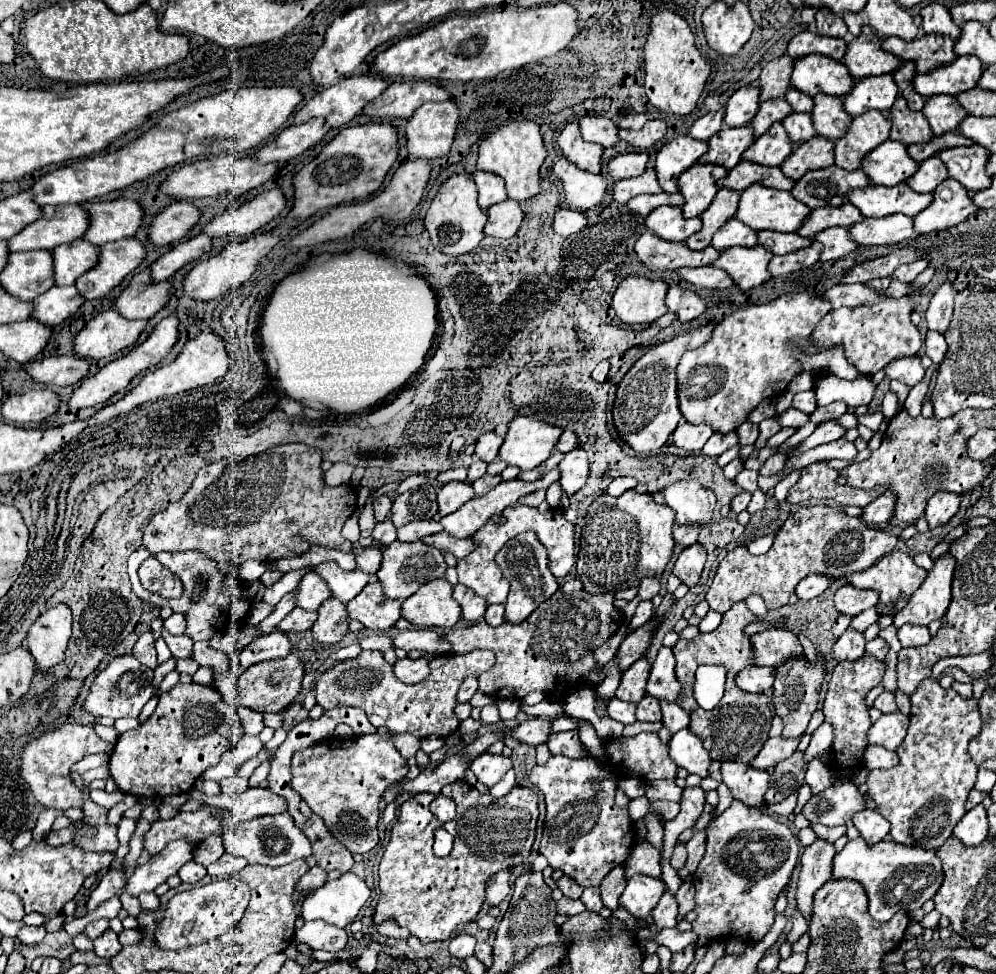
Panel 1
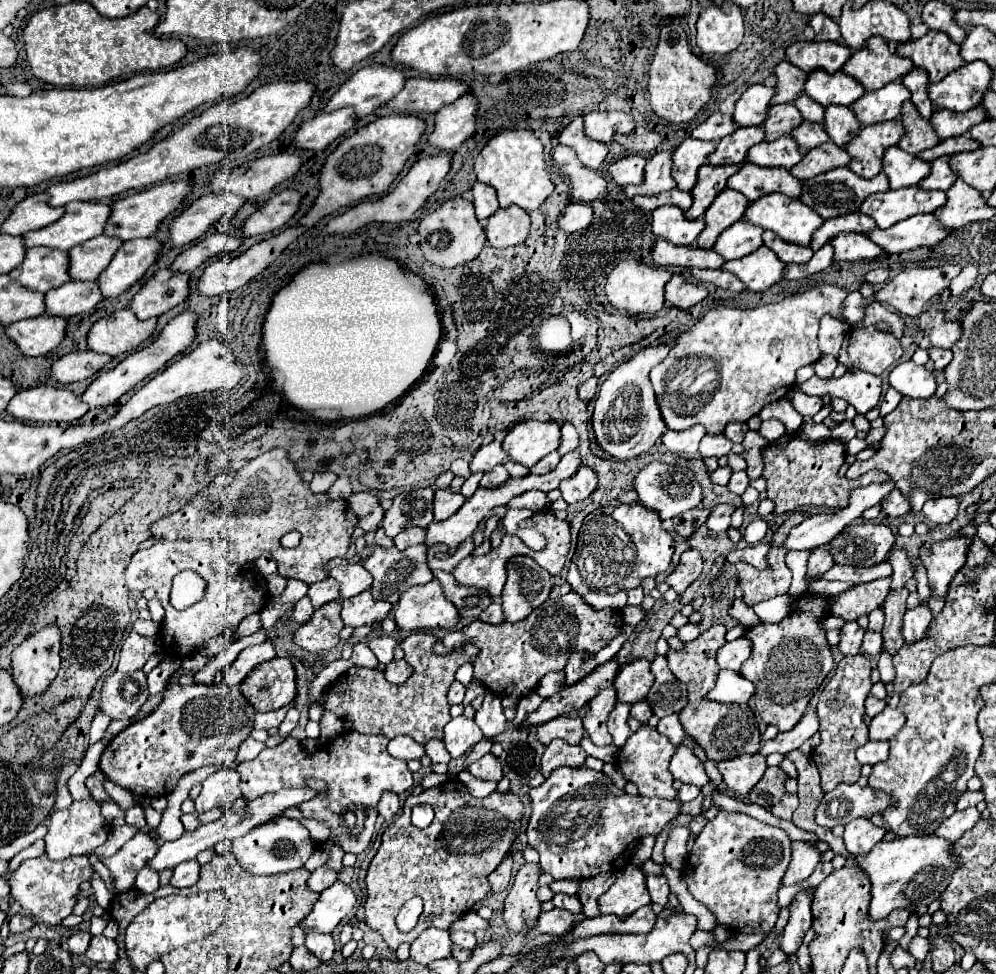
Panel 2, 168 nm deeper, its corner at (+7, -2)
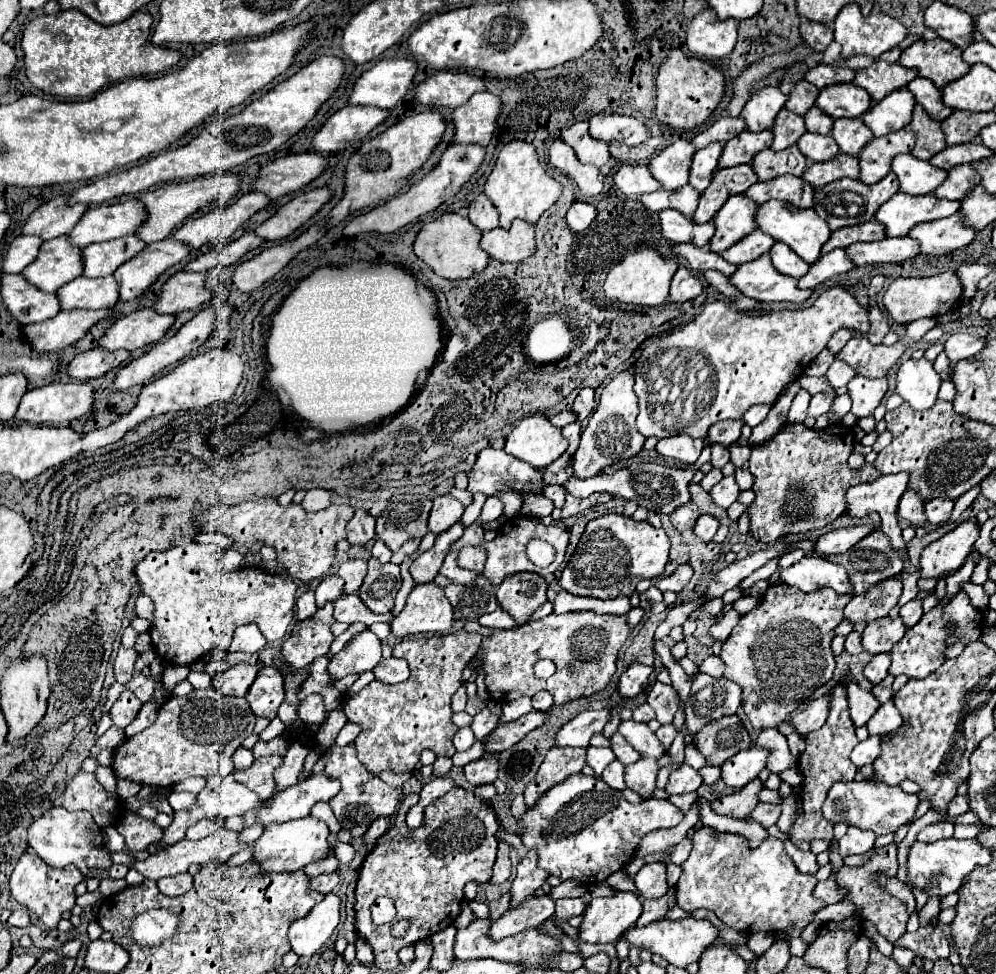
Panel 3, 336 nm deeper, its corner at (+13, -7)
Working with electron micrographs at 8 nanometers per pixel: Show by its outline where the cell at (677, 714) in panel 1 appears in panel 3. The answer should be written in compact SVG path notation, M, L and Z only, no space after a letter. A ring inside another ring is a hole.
M664 725L664 727L660 727L660 729L656 731L656 735L658 735L660 743L664 745L664 749L668 749L668 747L672 745L674 737L676 737L676 729L674 729L674 725Z

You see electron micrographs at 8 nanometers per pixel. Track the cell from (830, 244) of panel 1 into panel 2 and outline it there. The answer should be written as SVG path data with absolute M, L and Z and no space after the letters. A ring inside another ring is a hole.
M844 232L838 234L836 238L830 240L834 248L834 260L864 260L864 258L876 258L882 254L882 248L878 248L868 236L864 234L854 234L854 232Z

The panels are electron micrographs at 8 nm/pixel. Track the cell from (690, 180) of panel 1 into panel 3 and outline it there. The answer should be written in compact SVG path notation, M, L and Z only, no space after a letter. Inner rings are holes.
M738 165L730 169L720 169L714 173L714 183L702 193L700 205L694 213L694 221L708 223L720 211L720 207L732 195L742 195L750 185L758 181L752 165Z

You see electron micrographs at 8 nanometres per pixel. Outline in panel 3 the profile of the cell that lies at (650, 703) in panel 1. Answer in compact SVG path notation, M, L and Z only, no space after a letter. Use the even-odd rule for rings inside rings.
M648 703L638 705L638 707L634 709L634 721L648 723L648 721L652 721L652 719L656 719L656 713L654 713L654 709L652 709Z

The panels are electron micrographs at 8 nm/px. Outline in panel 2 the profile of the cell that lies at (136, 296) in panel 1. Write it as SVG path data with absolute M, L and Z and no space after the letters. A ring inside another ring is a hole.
M158 270L132 298L130 310L140 318L158 318L188 296L190 274L174 274L170 270Z

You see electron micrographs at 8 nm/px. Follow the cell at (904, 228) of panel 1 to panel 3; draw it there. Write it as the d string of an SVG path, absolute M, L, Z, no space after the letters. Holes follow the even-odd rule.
M956 213L946 219L916 225L908 233L908 237L918 239L920 249L926 255L946 255L950 251L970 245L974 241L976 233L978 231L970 225L964 225L960 213Z

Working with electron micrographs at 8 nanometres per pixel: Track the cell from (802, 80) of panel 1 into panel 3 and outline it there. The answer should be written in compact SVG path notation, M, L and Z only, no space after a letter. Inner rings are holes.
M830 85L818 95L816 107L834 119L854 119L864 115L872 105L872 97L858 85Z

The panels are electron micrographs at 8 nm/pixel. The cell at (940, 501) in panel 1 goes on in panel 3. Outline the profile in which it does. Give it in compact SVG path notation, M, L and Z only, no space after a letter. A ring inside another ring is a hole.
M938 497L938 499L926 501L926 517L928 517L928 523L932 523L932 525L946 523L950 519L952 507L954 507L954 501L952 499L946 499L946 497Z

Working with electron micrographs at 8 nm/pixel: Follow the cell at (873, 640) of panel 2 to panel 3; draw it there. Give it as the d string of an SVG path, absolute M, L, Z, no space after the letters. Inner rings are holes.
M882 617L876 621L870 621L866 631L862 633L862 645L864 651L868 651L870 655L878 655L878 653L888 653L894 643L898 643L904 637L904 625L900 617Z

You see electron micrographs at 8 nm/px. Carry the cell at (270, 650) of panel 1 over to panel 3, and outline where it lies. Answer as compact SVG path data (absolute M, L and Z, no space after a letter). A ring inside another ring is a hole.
M238 663L230 667L224 673L218 673L212 679L212 687L222 693L222 695L232 695L232 697L244 697L254 683L258 673L258 665L248 665L248 663Z

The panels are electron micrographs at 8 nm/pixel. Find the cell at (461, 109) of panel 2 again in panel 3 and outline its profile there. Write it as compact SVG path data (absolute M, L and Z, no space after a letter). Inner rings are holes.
M482 91L470 97L464 105L454 109L454 125L456 125L456 143L480 143L488 145L496 121L500 117L500 97Z

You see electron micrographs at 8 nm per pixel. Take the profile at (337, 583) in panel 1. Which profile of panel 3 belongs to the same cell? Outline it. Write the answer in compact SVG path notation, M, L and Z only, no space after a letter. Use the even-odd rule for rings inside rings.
M348 559L346 563L340 565L340 571L338 575L346 581L344 589L346 593L354 593L360 589L362 585L362 579L366 577L366 571L368 571L368 561L366 559Z

